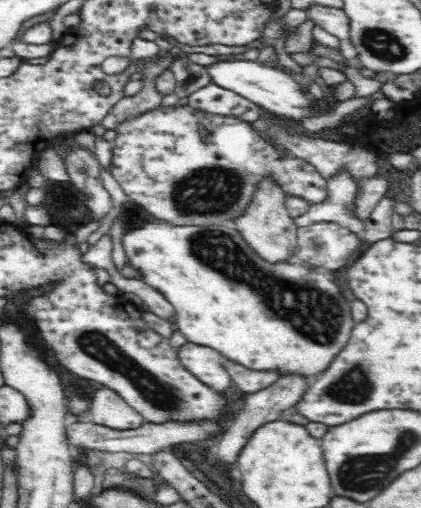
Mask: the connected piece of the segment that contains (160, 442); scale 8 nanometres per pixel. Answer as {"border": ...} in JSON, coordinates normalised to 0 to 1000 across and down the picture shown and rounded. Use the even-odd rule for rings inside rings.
{"border":[[[188,827],[185,833],[157,837],[159,872],[171,886],[183,882],[249,886],[249,890],[309,890],[316,894],[373,894],[404,886],[413,876],[435,872],[463,872],[487,868],[496,858],[515,850],[508,827],[482,827],[482,831],[425,833],[392,829],[382,835],[342,831],[333,843],[311,846],[273,846],[235,833],[211,833]]]}

